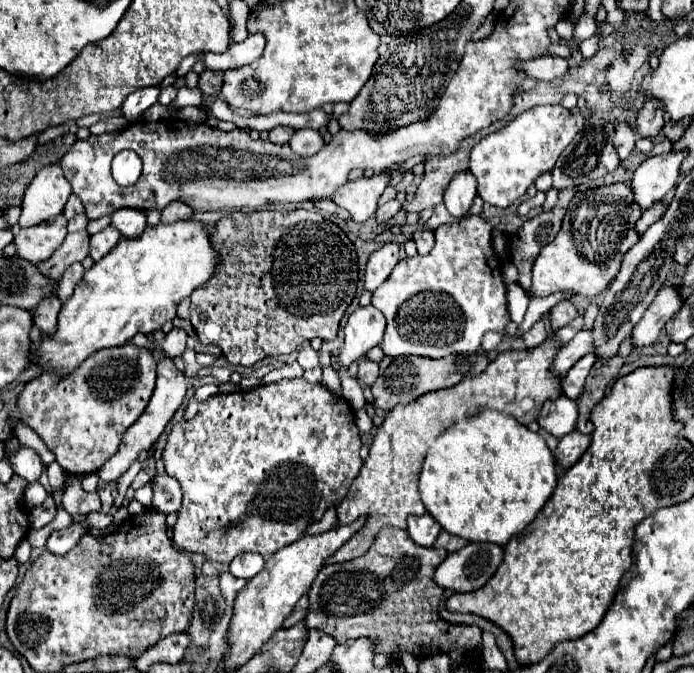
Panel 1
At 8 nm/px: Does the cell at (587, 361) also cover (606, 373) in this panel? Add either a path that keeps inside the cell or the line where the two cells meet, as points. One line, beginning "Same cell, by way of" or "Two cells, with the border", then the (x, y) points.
Two cells, with the border (575, 401), (583, 392), (585, 380), (595, 362)

